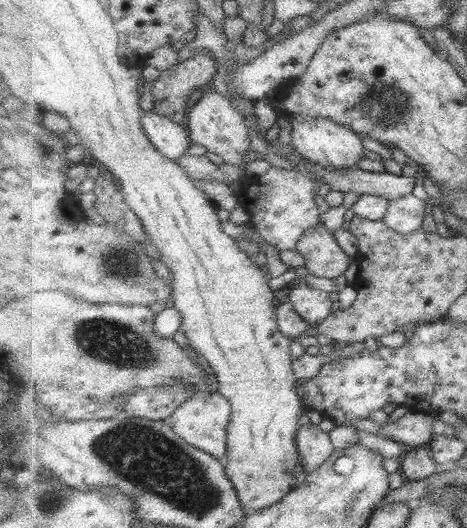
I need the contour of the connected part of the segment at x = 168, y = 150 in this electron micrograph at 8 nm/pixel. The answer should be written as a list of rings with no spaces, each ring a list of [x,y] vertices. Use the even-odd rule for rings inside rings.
[[[153,109],[143,113],[142,127],[146,129],[146,135],[159,152],[171,160],[178,162],[178,158],[187,153],[193,144],[185,125],[177,124]]]

